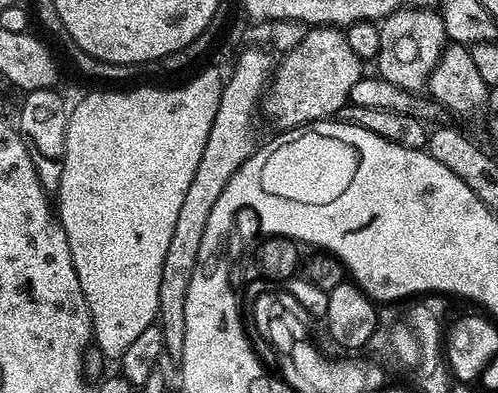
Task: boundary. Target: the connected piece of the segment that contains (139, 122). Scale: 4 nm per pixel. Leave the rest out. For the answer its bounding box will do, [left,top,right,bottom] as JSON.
[56,68,224,360]

